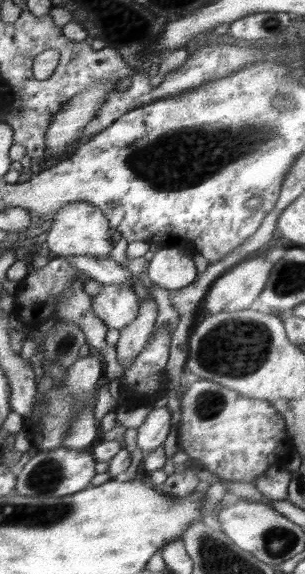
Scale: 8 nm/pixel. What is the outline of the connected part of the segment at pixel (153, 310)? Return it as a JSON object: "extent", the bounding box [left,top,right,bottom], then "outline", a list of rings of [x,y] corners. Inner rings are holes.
{"extent":[116,294,157,368],"outline":[[[148,294],[144,296],[139,314],[136,314],[135,321],[131,325],[123,327],[120,331],[120,337],[116,344],[117,362],[123,368],[129,366],[134,358],[137,358],[139,352],[144,349],[146,343],[150,340],[153,328],[157,319],[157,303]]]}

